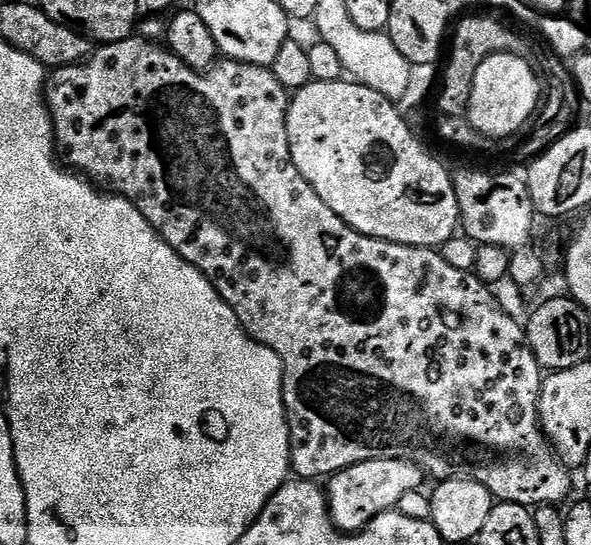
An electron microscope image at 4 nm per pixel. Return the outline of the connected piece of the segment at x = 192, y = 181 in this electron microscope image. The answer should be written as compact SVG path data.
M131 35L123 41L99 44L86 60L80 61L75 65L65 65L64 67L53 70L46 78L44 96L48 102L50 120L53 122L53 140L61 152L62 149L66 152L66 157L70 160L68 162L69 168L74 171L81 171L93 184L101 187L103 190L120 197L127 197L140 211L140 215L144 215L144 219L148 224L158 232L162 241L168 243L168 247L172 247L172 251L176 251L188 263L192 263L192 267L199 269L212 283L212 287L216 287L216 291L222 296L224 303L228 303L228 307L232 307L236 319L242 324L243 331L253 341L259 341L264 347L276 351L276 355L282 360L282 402L286 408L287 431L290 436L290 468L299 478L326 479L338 473L341 469L347 469L356 463L364 463L377 457L393 457L399 451L406 451L402 449L408 448L409 445L426 444L430 445L430 469L428 465L428 473L429 476L430 473L434 476L433 480L435 482L449 481L451 477L467 477L469 481L475 481L484 487L488 487L490 494L499 502L512 505L525 505L527 507L537 507L540 505L557 506L559 503L562 503L558 501L564 500L569 495L571 470L562 464L550 442L543 437L542 426L538 424L537 399L538 391L542 387L544 373L539 366L538 360L535 359L529 347L526 346L526 335L523 326L519 322L517 325L502 310L501 303L494 298L495 290L491 286L487 285L485 281L481 281L473 272L452 267L452 263L448 263L437 248L421 249L415 245L401 245L400 243L381 241L375 237L364 235L360 231L353 229L348 223L344 223L344 219L340 219L340 215L336 215L336 211L332 211L332 207L328 207L328 203L324 203L324 199L320 199L320 195L316 195L316 191L312 191L312 187L306 182L304 175L300 175L300 171L296 171L296 167L292 163L290 144L288 143L288 135L286 134L288 91L279 83L274 72L267 68L267 66L249 65L248 63L222 59L212 64L209 69L199 71L188 67L175 53L170 52L169 48L152 41L147 41L141 36Z

